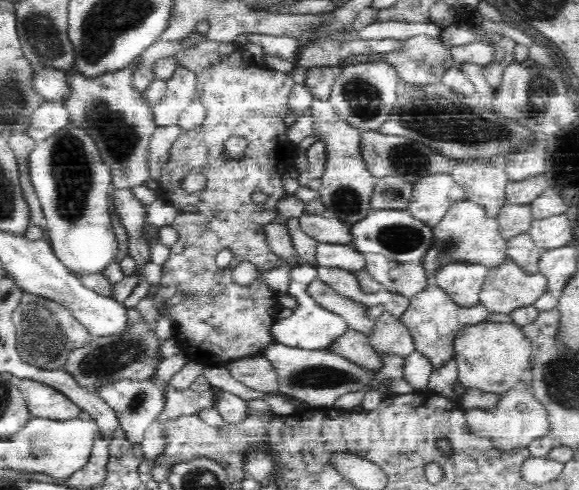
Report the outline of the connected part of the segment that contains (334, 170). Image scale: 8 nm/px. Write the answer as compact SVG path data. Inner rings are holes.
M314 99L309 111L310 127L307 137L321 141L326 148L326 163L320 178L322 186L318 191L319 198L326 210L331 210L335 217L349 227L372 210L369 200L373 194L375 176L368 171L360 151L363 130L343 119L328 100Z

